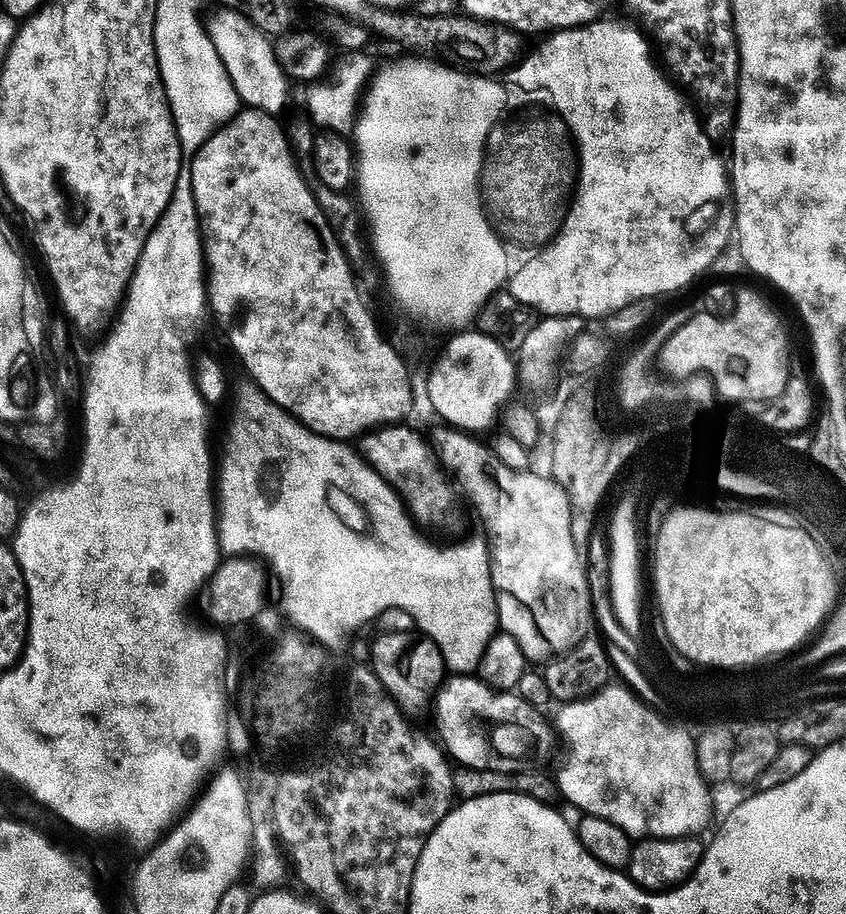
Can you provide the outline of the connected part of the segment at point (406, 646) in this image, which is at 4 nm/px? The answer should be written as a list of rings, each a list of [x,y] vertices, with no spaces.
[[[384,630],[379,634],[381,636],[372,644],[372,671],[401,708],[411,710],[422,707],[424,703],[425,707],[446,676],[444,659],[438,646],[428,636],[415,631],[390,633]]]

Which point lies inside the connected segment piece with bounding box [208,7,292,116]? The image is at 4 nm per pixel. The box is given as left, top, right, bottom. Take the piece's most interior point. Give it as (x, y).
(249, 56)

